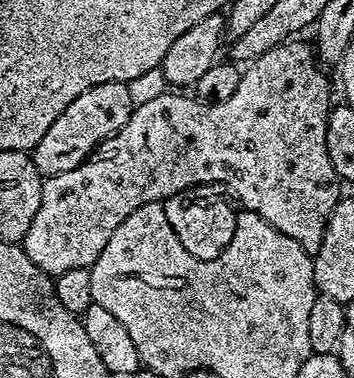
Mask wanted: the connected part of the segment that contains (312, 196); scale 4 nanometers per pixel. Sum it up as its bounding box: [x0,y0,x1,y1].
[22,42,338,278]

